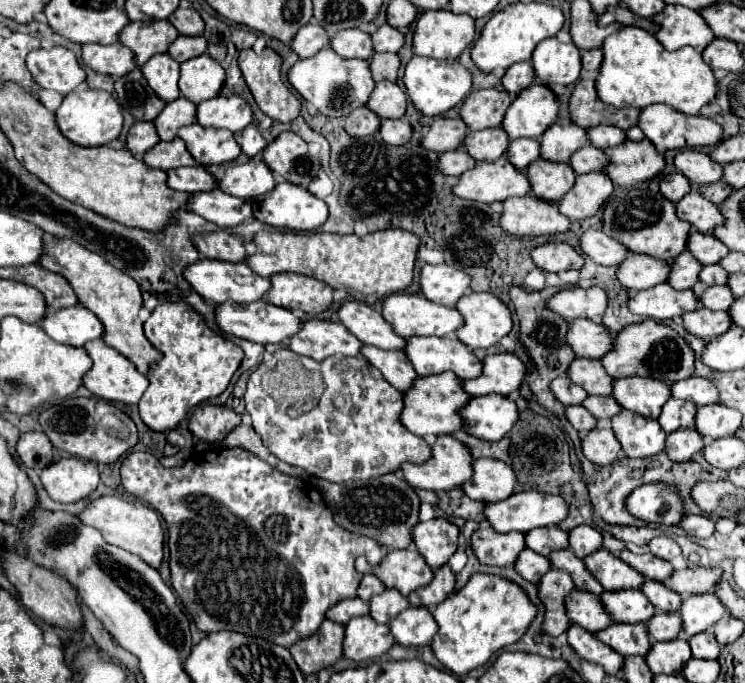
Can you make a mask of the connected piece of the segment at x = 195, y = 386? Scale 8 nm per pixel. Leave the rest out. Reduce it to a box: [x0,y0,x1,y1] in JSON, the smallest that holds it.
[138,304,244,432]

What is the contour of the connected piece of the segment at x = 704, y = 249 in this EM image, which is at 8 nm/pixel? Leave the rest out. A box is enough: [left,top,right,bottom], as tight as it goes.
[688,230,728,266]

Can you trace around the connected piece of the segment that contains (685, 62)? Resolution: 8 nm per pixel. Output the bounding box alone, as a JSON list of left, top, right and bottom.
[596,26,716,114]

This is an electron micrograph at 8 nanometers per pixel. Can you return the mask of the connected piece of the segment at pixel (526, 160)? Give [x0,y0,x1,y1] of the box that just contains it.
[506,138,540,170]

